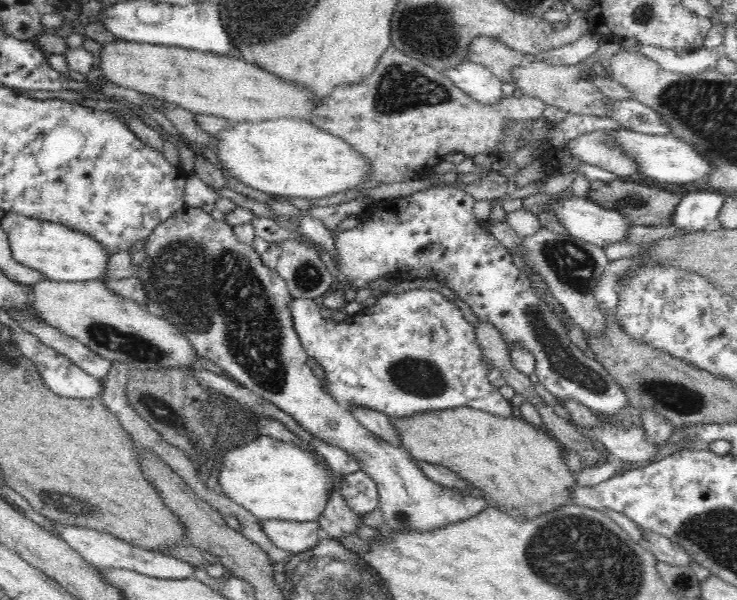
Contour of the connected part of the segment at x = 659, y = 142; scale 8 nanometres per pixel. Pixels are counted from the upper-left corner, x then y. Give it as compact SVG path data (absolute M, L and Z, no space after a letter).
M620 128L613 132L613 142L622 147L622 151L626 157L630 157L640 172L648 178L668 184L698 184L703 183L714 167L710 163L706 163L706 159L702 158L702 154L694 151L683 140L670 135L644 134L636 132L634 129Z

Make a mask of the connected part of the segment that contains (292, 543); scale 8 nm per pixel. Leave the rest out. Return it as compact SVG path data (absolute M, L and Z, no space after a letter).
M261 519L259 524L270 540L282 550L299 553L314 548L314 545L329 534L323 531L319 521L283 521Z

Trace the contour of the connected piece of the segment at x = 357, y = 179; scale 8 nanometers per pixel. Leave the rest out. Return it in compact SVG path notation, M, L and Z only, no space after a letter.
M279 118L259 121L233 121L229 127L223 128L215 141L210 144L219 163L232 178L236 178L246 186L271 196L294 197L303 199L320 199L356 189L360 183L368 182L370 163L354 151L345 140L314 126L308 120Z

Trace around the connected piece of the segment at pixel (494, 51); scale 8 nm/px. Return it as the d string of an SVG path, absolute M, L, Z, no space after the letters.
M480 35L468 45L467 58L486 67L504 83L513 82L510 69L520 65L526 57L523 52L518 52L492 37Z

